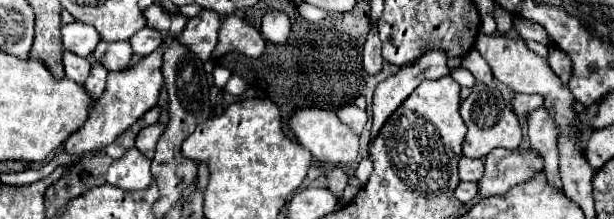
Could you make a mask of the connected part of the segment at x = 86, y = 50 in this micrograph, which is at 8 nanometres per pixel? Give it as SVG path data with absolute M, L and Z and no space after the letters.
M75 21L71 25L61 27L61 41L63 41L63 51L71 51L79 57L91 57L101 37L95 27Z

